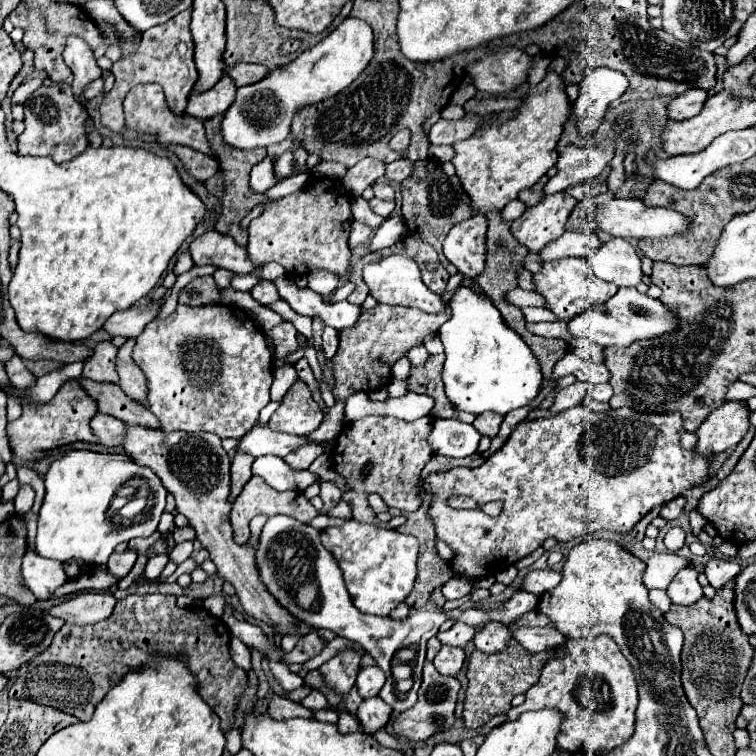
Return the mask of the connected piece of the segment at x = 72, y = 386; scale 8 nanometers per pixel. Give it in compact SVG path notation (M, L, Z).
M78 380L66 382L48 404L26 402L26 404L22 404L22 408L24 408L22 418L8 422L10 448L12 448L14 456L22 462L36 462L38 458L44 456L42 452L50 452L50 450L56 450L60 446L72 444L72 442L98 444L98 438L90 430L90 420L98 412L96 400L92 400L84 392L84 388Z

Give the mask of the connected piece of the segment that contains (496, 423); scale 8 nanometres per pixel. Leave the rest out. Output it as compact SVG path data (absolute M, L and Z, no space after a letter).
M486 412L486 414L480 414L476 416L474 420L474 428L482 434L482 436L488 436L488 438L494 438L500 430L500 422L504 420L504 416L500 414L494 414L494 412Z

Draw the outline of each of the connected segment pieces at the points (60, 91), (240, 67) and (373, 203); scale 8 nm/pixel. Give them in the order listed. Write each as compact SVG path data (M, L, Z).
M66 82L40 86L24 102L24 122L26 122L26 130L18 136L18 154L50 156L54 162L66 162L82 154L88 146L86 110L74 98L72 88Z
M236 64L234 68L226 68L226 74L230 78L234 78L236 86L248 86L254 84L258 80L262 80L268 74L268 68L264 68L262 64Z
M372 198L370 200L370 208L372 208L372 212L374 214L378 214L378 216L382 216L382 218L388 218L392 212L394 212L394 202L390 200L390 202L386 202L386 200L380 200L380 198Z

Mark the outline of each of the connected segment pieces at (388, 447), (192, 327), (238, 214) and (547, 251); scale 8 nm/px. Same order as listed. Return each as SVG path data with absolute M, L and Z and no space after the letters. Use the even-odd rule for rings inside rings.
M364 416L360 420L348 422L338 436L338 446L332 450L334 468L340 476L346 478L350 486L342 498L352 506L354 520L362 524L378 524L386 528L386 524L376 520L374 510L368 506L366 498L372 492L380 494L388 506L396 506L402 512L414 512L422 504L422 496L414 494L414 484L420 482L420 472L426 462L432 458L432 449L428 444L428 434L433 428L434 420L430 416L418 418L414 422L404 422L392 416Z
M212 304L212 306L200 306L200 308L192 308L192 306L178 306L170 316L166 318L158 318L152 320L144 332L136 338L136 346L134 346L134 354L132 354L134 362L140 366L140 370L144 372L146 380L148 380L148 406L152 410L152 414L162 422L162 430L164 432L174 432L174 430L182 430L182 432L212 432L220 438L240 438L244 436L244 432L248 432L248 428L254 428L258 424L258 414L260 410L270 402L270 386L272 386L272 352L266 344L264 332L258 328L258 324L240 308L232 308L232 306L224 306L224 304Z
M214 116L210 120L204 122L206 126L206 138L214 150L214 154L220 158L220 164L222 164L222 172L224 172L224 196L222 196L222 212L220 212L220 218L216 220L214 224L214 230L220 232L220 234L228 234L234 238L236 244L240 246L246 246L248 242L248 232L242 230L240 222L242 218L258 204L262 204L264 208L268 208L272 204L272 200L268 200L264 194L258 194L258 192L252 192L250 184L248 184L248 174L250 174L250 168L260 162L264 156L266 156L266 148L252 148L252 150L236 150L232 148L230 144L224 144L224 138L220 136L220 120L222 116Z
M564 232L560 240L554 240L552 244L548 244L548 248L542 248L538 252L538 260L540 264L544 264L566 256L592 256L592 252L596 252L598 246L600 246L600 240L596 238L596 234Z

